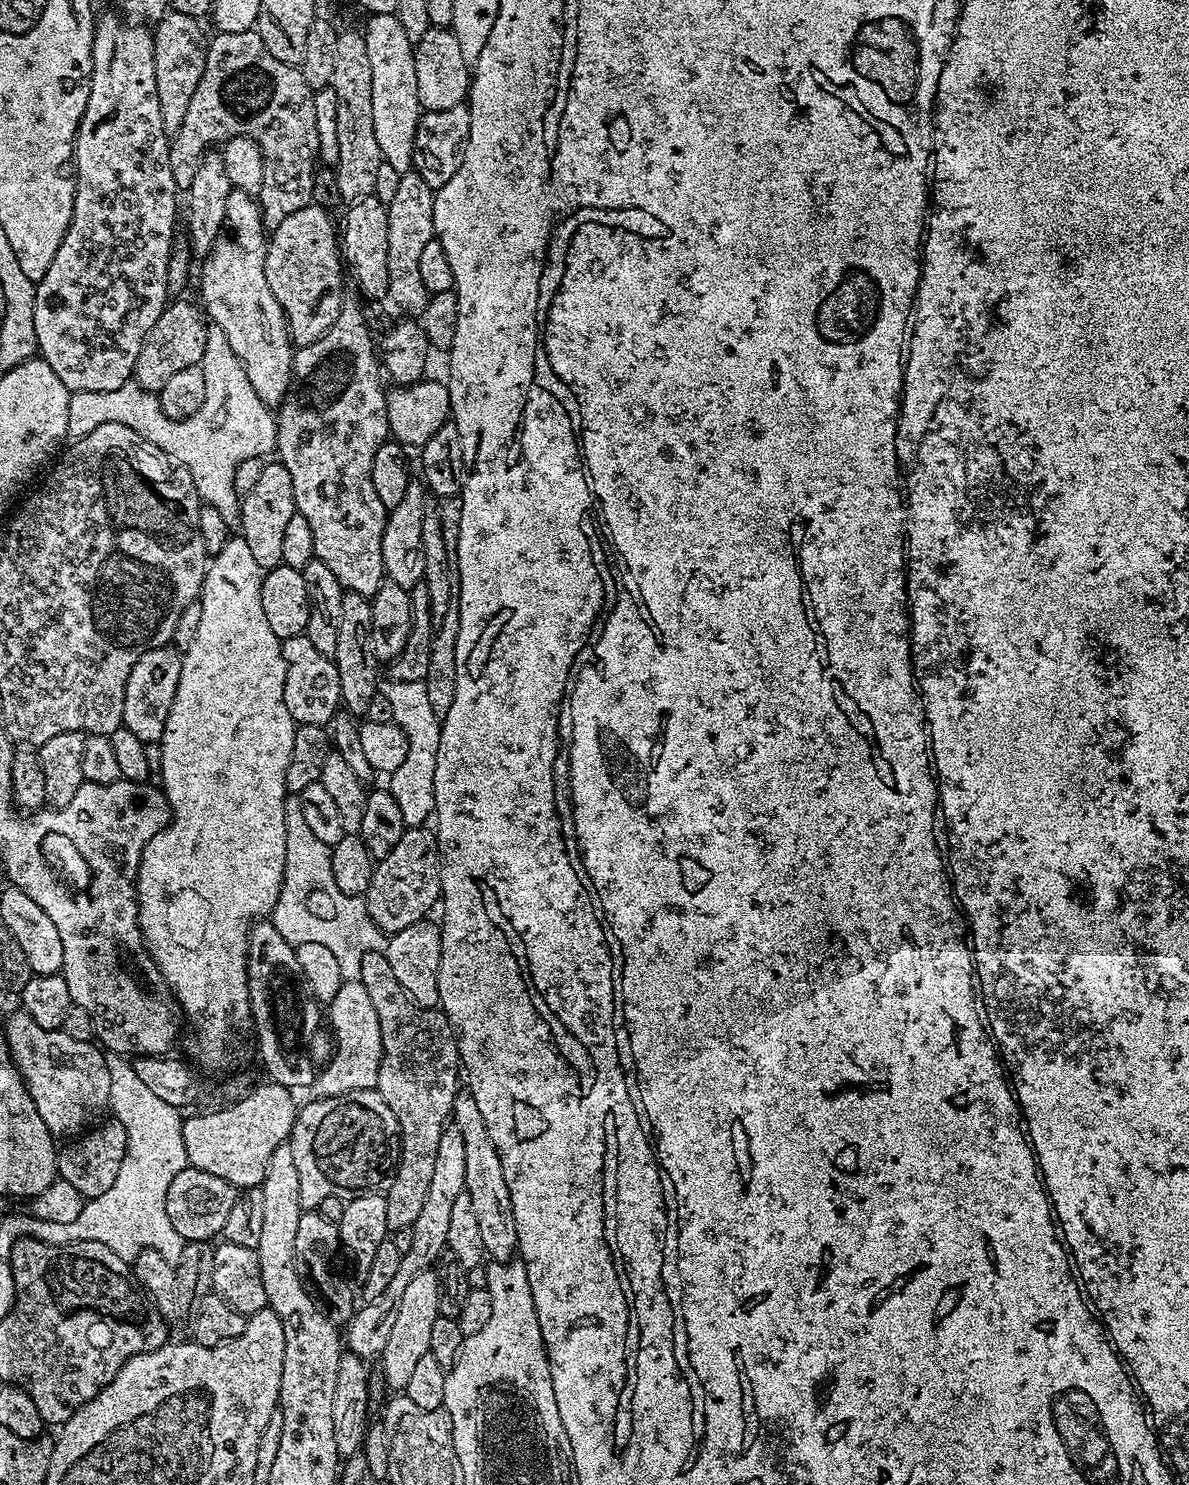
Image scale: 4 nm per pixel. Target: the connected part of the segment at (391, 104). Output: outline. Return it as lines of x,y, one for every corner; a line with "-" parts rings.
395,13
370,14
364,26
370,70
373,73
374,134
381,159
389,162
400,175
413,169
413,148
422,109
418,102
418,78
415,77
415,45
406,35

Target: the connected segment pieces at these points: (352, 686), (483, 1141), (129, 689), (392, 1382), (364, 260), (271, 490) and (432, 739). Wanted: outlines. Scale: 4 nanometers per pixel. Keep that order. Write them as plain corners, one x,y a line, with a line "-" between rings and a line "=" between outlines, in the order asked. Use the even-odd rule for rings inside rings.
345,592
342,598
342,619
338,626
338,647
332,659
340,670
340,699
343,707
356,718
367,717
370,710
370,698
374,698
382,684
382,672
377,667
374,646
370,646
370,621
372,601
362,594
=
452,1112
451,1123
462,1134
463,1148
466,1149
466,1182
464,1191
470,1194
470,1202
474,1205
474,1214
478,1214
478,1227
482,1233
482,1246
487,1259
492,1262
507,1262
517,1255
518,1234
514,1226
514,1206
510,1206
510,1190
506,1190
506,1178
502,1174
502,1162
498,1158
498,1150
494,1142
490,1142
490,1130
486,1130
486,1122
481,1112
=
165,646
146,650
146,654
142,654
138,662
134,662
134,670
130,670
130,678
126,682
126,698
122,706
123,727
129,728
137,738
142,738
146,745
155,745
166,730
166,718
174,702
174,690
178,690
178,674
182,674
183,661
181,649
=
429,1270
417,1276
406,1285
402,1294
402,1302
398,1302
398,1318
394,1318
394,1326
390,1330
390,1338
386,1338
386,1346
378,1363
381,1364
384,1383
389,1389
403,1390
416,1364
428,1355
430,1333
434,1322
440,1317
440,1278
435,1271
=
367,196
347,205
348,213
344,216
344,228
339,233
340,254
347,275
356,283
356,288
368,300
388,300
390,270
390,226
388,225
388,205
383,204
377,196
=
279,462
265,463
258,483
246,493
238,504
238,532
244,537
252,557
258,561
262,570
276,568
284,562
282,541
286,525
296,511
294,486
290,482
290,470
=
391,678
385,679
382,691
390,701
394,714
392,723
400,727
406,734
408,749
406,759
398,770
390,773
390,790
394,794
394,802
398,802
398,810
402,810
402,818
409,828
418,828
429,823
435,813
434,802
434,766
438,758
438,742
440,741
440,726
442,718
434,714
430,707
430,698
426,694
423,680
418,682
398,682

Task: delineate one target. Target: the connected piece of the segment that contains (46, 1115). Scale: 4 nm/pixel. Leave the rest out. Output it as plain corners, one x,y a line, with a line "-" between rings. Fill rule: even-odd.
16,1010
5,1022
2,1034
30,1098
53,1138
72,1138
83,1133
97,1119
95,1116
108,1108
110,1070
104,1052
95,1043
70,1038
63,1030
42,1030
23,1010

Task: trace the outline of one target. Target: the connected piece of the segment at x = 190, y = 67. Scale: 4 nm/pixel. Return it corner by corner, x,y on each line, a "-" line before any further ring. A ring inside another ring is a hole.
167,11
155,21
151,29
154,42
154,79
158,86
158,107
162,110
162,126
169,134
182,126
190,98
202,82
202,70
206,70
206,54
209,37
200,29
201,21
190,14

